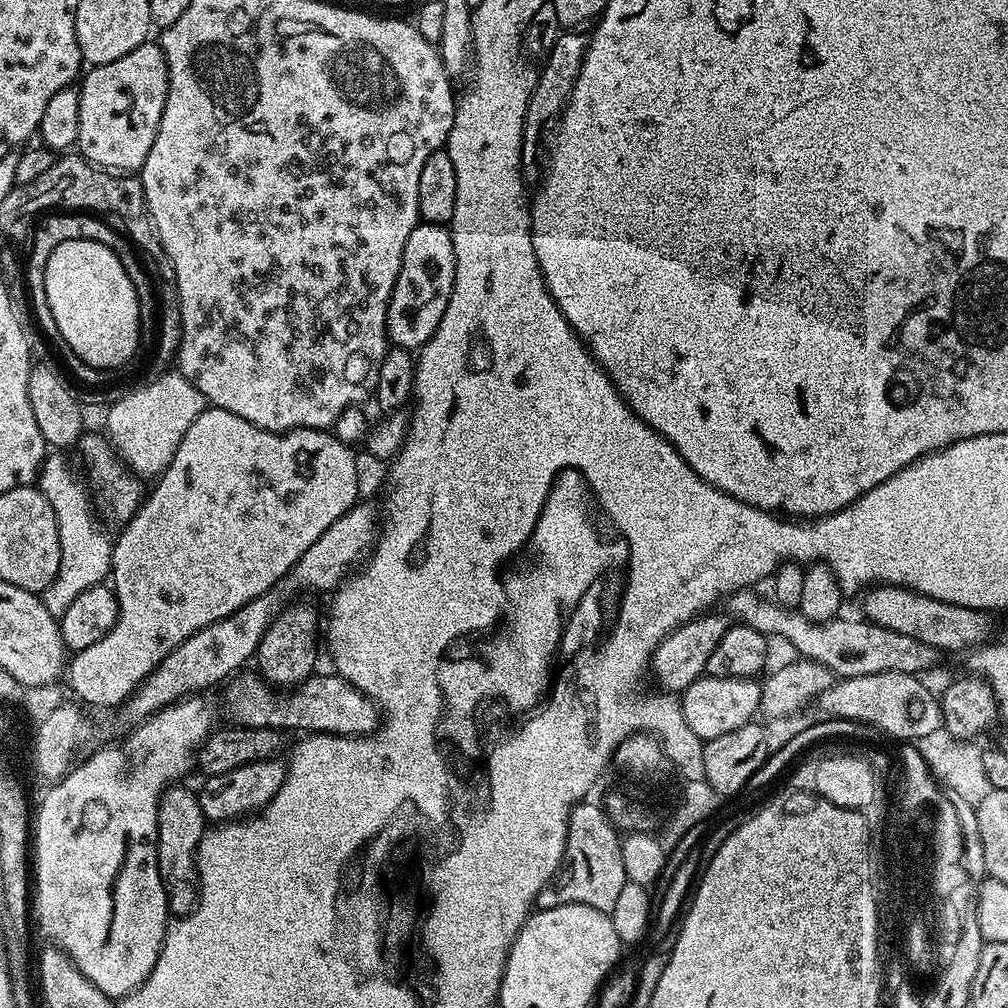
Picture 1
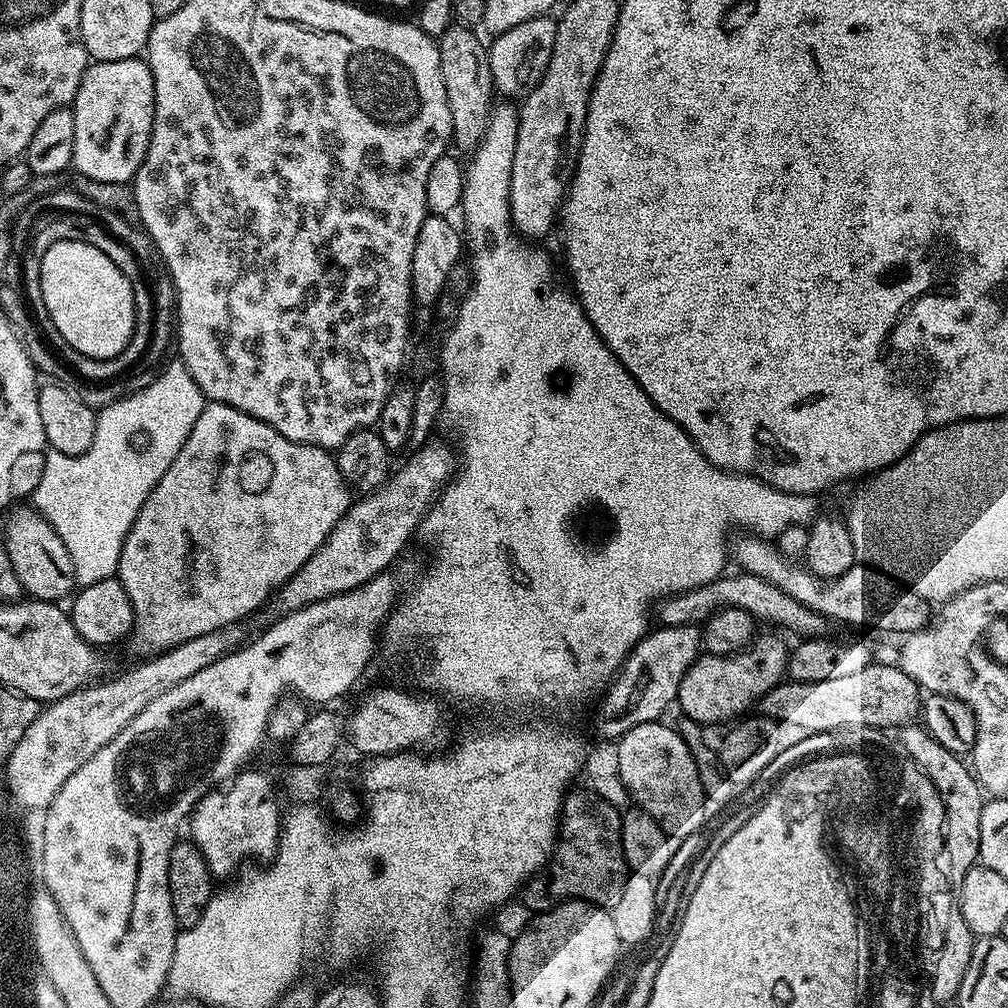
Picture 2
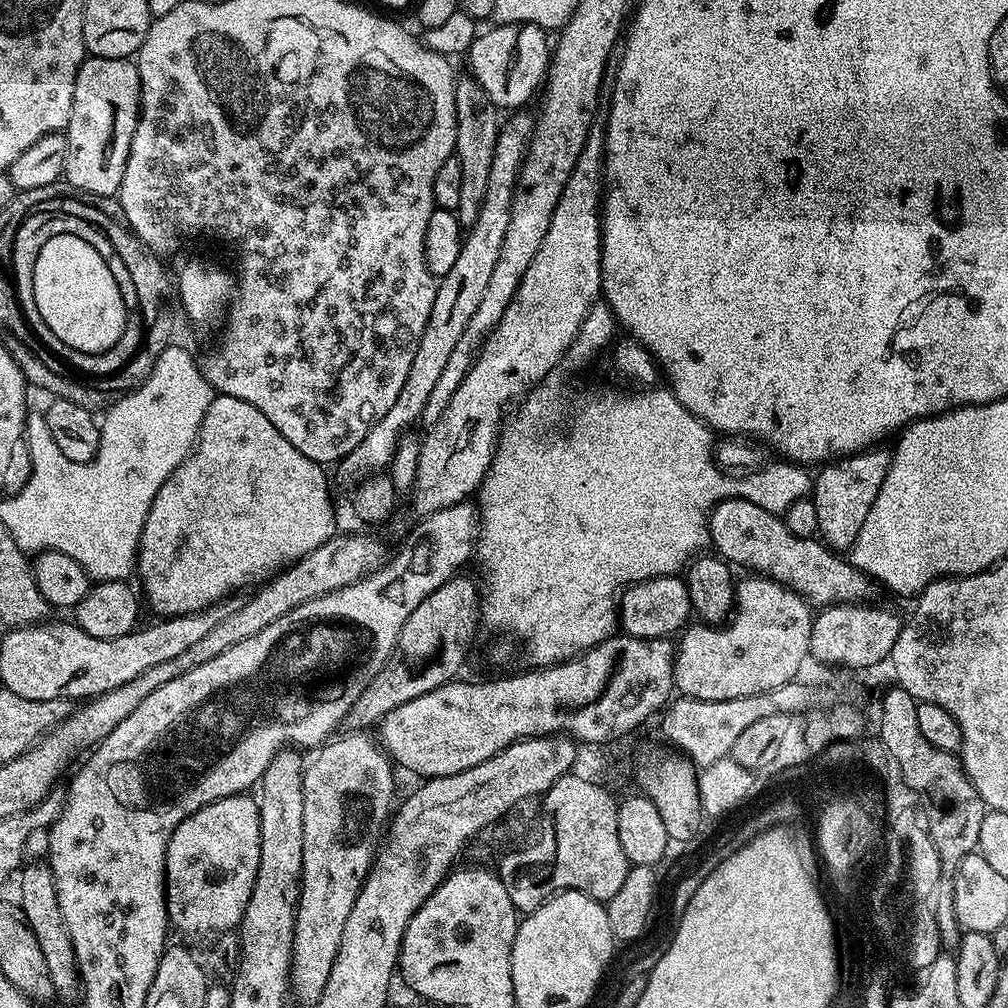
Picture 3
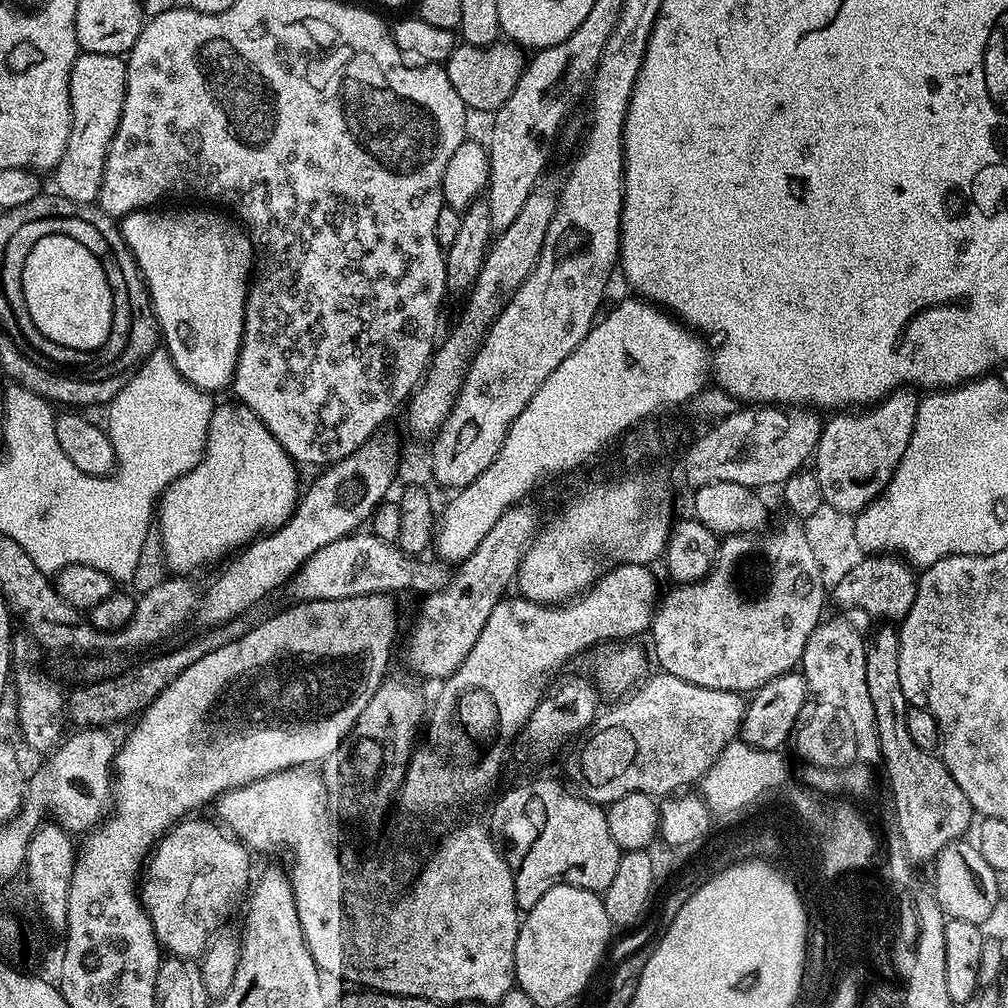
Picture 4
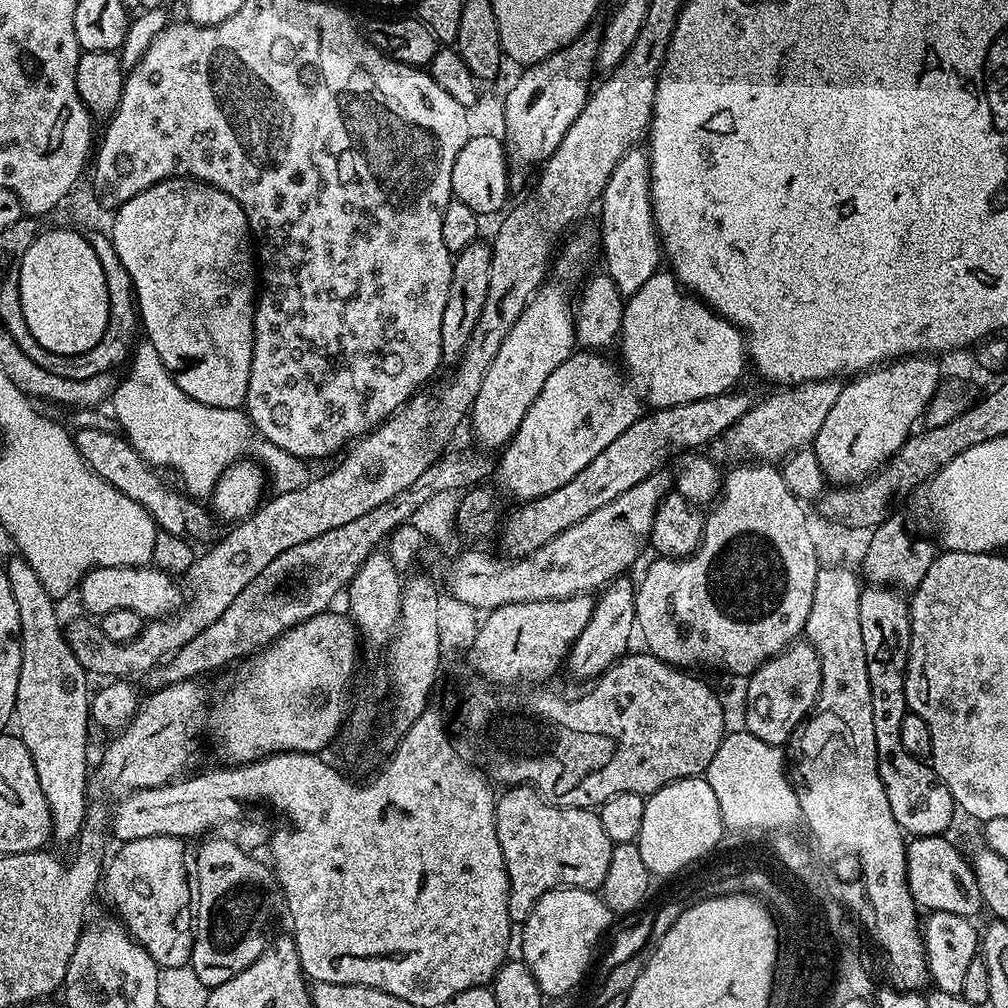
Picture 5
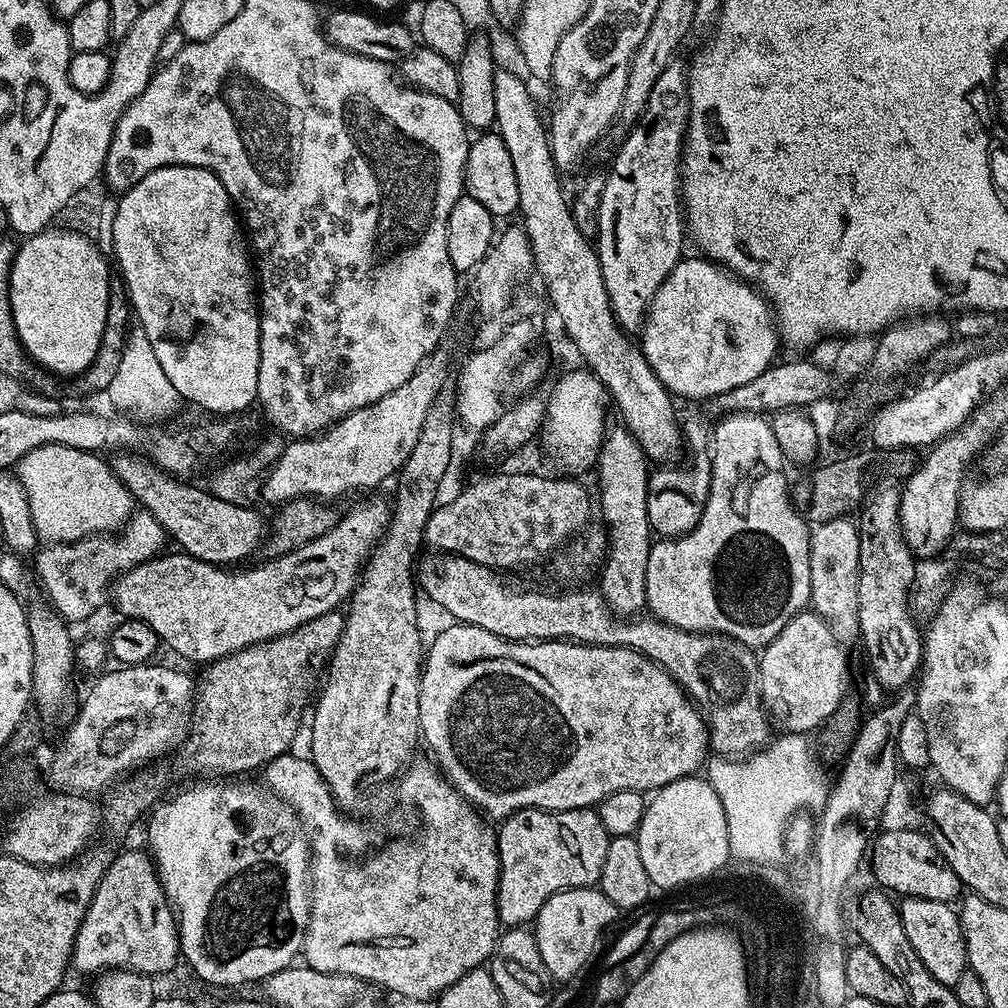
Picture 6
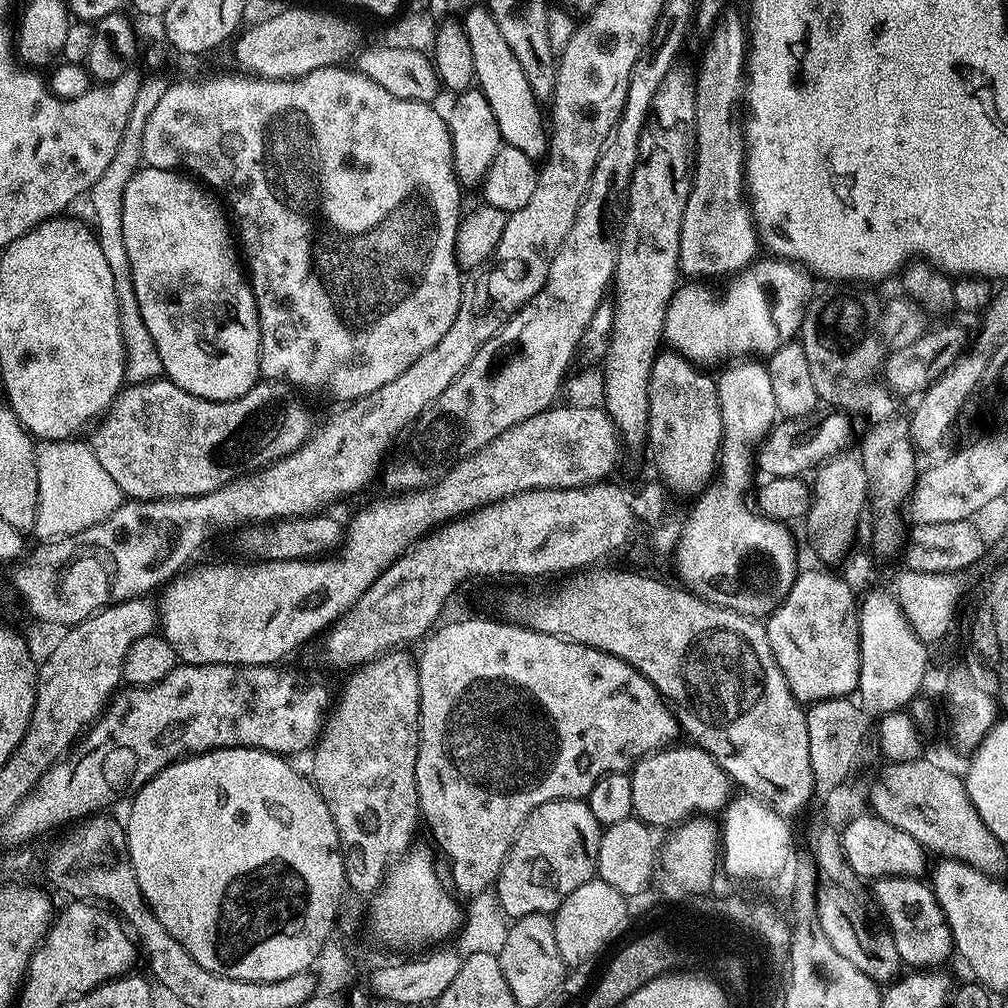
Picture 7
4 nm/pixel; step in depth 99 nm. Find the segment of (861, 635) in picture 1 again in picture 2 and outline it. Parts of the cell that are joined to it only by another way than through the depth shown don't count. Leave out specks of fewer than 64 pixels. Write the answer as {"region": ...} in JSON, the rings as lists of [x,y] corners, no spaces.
{"region":[[[741,571],[739,575],[725,574],[704,588],[695,588],[689,592],[680,592],[677,596],[664,597],[658,604],[658,608],[660,608],[659,623],[664,626],[669,624],[674,626],[686,626],[687,624],[700,626],[718,610],[737,608],[738,610],[746,610],[746,614],[753,616],[757,622],[764,623],[765,620],[768,624],[777,624],[778,627],[793,632],[796,638],[820,638],[827,633],[824,631],[830,627],[828,617],[820,616],[814,610],[802,606],[802,602],[790,598],[790,594],[778,590],[778,586],[774,586],[754,574]]]}

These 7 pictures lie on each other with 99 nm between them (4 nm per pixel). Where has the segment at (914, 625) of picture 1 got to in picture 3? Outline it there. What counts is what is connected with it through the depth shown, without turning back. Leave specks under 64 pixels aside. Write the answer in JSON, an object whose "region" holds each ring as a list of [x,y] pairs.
{"region":[[[730,498],[729,500],[723,500],[718,502],[712,507],[712,513],[708,516],[708,538],[711,547],[714,549],[715,555],[719,556],[722,560],[727,560],[729,565],[737,566],[736,564],[741,564],[742,567],[748,568],[749,573],[759,574],[761,576],[771,576],[773,580],[778,580],[782,584],[787,584],[788,587],[792,588],[797,592],[799,596],[804,597],[808,601],[809,605],[812,606],[827,606],[830,604],[854,604],[857,602],[867,601],[868,595],[872,592],[872,587],[874,587],[873,581],[865,572],[860,572],[854,567],[847,559],[839,560],[838,557],[832,556],[836,555],[833,549],[829,545],[821,542],[816,538],[802,538],[798,534],[790,534],[790,530],[786,530],[783,519],[777,513],[771,512],[770,510],[762,510],[762,506],[754,506],[754,502],[749,500],[743,500],[742,498]]]}

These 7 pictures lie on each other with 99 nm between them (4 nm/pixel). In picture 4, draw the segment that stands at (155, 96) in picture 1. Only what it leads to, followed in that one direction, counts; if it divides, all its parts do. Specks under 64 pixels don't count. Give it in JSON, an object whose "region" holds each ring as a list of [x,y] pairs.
{"region":[[[81,51],[72,67],[72,133],[66,144],[66,150],[60,159],[60,165],[54,169],[56,176],[55,191],[70,198],[76,205],[99,201],[102,176],[108,158],[110,144],[118,130],[118,122],[122,118],[122,106],[126,98],[128,85],[128,66],[119,56],[110,54],[94,54]]]}

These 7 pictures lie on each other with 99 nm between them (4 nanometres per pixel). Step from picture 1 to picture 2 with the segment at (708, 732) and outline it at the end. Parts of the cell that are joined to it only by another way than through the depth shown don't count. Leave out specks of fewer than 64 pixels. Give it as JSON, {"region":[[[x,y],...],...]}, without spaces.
{"region":[[[760,634],[747,648],[733,656],[701,655],[690,666],[690,670],[686,670],[682,686],[678,686],[676,704],[685,712],[683,715],[697,726],[727,725],[743,717],[751,704],[753,707],[771,688],[785,679],[789,651],[789,645],[784,645],[778,637]]]}

